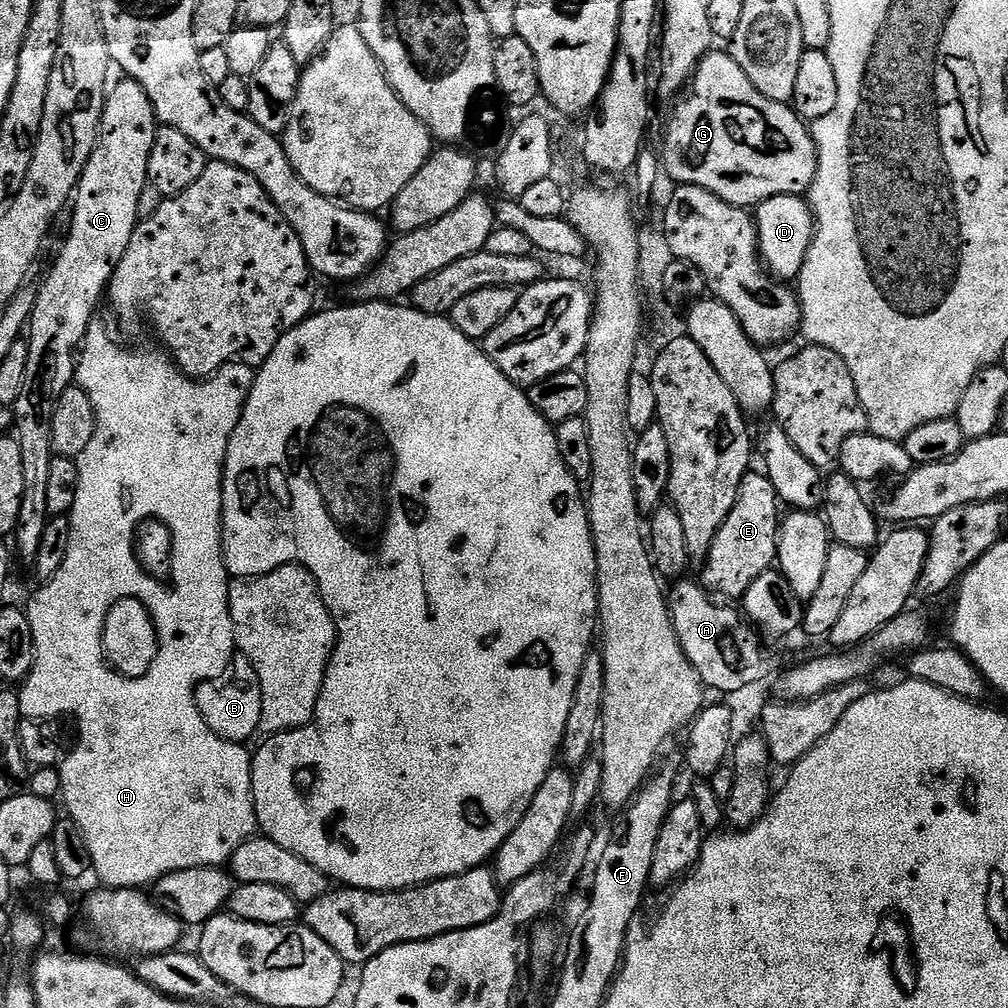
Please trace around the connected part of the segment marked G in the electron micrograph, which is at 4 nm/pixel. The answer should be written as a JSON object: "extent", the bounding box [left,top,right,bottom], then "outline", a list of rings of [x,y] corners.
{"extent":[662,50,818,210],"outline":[[[713,50],[707,56],[701,58],[700,64],[696,68],[696,74],[690,81],[690,87],[680,102],[681,104],[673,110],[672,117],[668,120],[668,129],[664,132],[664,148],[662,144],[663,171],[670,179],[676,180],[672,182],[675,182],[677,185],[693,184],[694,186],[702,186],[702,190],[710,190],[710,194],[722,198],[722,202],[732,204],[736,208],[752,210],[766,198],[774,198],[775,196],[804,196],[816,180],[818,154],[816,153],[817,147],[809,125],[800,119],[800,115],[797,114],[791,103],[783,104],[782,102],[774,102],[770,98],[766,98],[766,94],[762,94],[762,90],[758,90],[758,86],[754,86],[754,82],[750,82],[750,78],[746,78],[746,70],[742,70],[742,66],[738,66],[738,62],[734,62],[734,58],[727,51],[719,52],[719,50]]]}

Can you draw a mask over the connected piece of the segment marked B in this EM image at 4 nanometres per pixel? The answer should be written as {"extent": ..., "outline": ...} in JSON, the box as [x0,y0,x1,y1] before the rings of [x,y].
{"extent":[195,652,262,744],"outline":[[[239,652],[233,656],[227,678],[220,683],[202,683],[195,692],[196,709],[202,714],[211,732],[224,741],[244,744],[259,733],[262,720],[262,686],[250,660]]]}

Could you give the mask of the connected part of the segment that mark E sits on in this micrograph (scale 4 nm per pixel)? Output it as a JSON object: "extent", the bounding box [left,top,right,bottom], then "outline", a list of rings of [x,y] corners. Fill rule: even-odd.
{"extent":[703,470,782,602],"outline":[[[749,470],[740,483],[734,510],[726,514],[726,522],[722,522],[718,534],[714,534],[710,554],[703,562],[704,591],[728,602],[743,601],[746,590],[754,586],[754,581],[762,578],[762,574],[773,571],[781,519],[782,505],[774,486],[770,486],[770,478],[763,471]]]}

